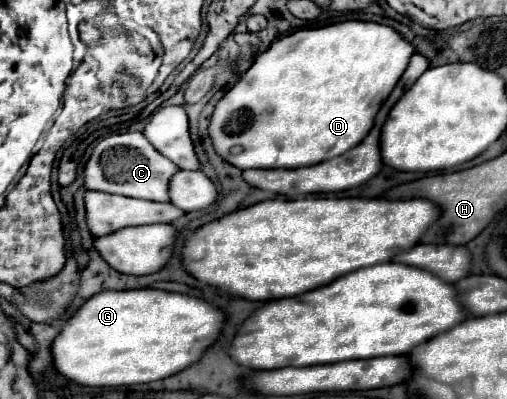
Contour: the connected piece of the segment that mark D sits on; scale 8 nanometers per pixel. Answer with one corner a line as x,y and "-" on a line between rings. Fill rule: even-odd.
347,20
347,22
329,24
329,26
321,26
321,28
303,28
303,30
289,34
289,36
283,36
283,38
275,40
269,46
269,50
265,50
263,54
259,54
255,58
253,66
239,78
239,82
215,106
215,112
213,112
211,124
209,124
209,136
213,140
213,148
223,160
227,160
229,164
233,164
241,170
247,170
247,168
301,168
301,166
331,160
333,156
339,156
339,154
347,152
349,148
357,146
367,136
367,132
373,128
373,120
375,120
375,114
377,114
381,102
393,92
393,88
397,86
405,68
409,66
409,60
413,54
415,54
415,46
411,42
401,38
399,32
395,32
393,28
377,24
377,22
-
235,146
241,146
243,150
239,154
233,154

